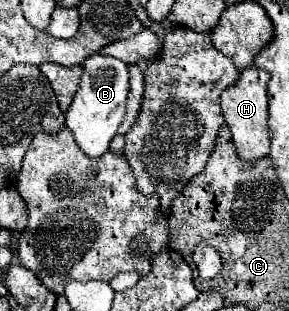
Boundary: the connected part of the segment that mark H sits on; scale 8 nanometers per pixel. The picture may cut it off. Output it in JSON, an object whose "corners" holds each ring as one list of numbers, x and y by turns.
{"corners":[[246,68,240,72,240,78,236,84,228,86,222,92,222,112,226,118,226,124,232,128,232,140,238,150,238,156,244,160,258,160,268,154,270,140,268,140,268,96,266,96,266,84,270,74,260,68]]}

